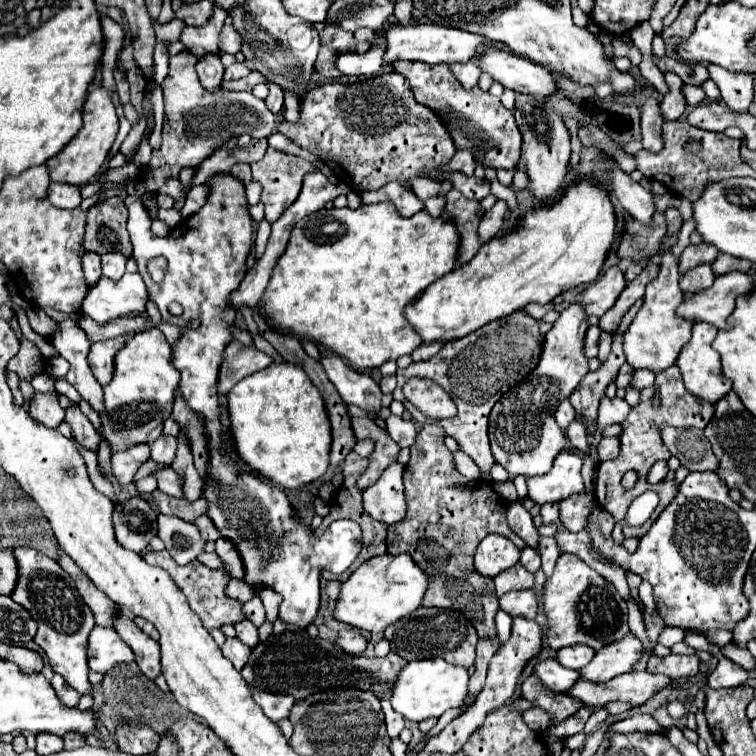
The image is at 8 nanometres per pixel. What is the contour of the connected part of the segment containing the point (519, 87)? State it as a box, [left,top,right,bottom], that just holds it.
[475,46,555,98]

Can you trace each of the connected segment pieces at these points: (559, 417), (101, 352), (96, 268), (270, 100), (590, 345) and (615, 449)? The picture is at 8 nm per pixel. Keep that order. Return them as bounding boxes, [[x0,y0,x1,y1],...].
[[555,400,575,430],[89,338,123,386],[83,252,101,284],[265,84,283,114],[585,326,599,358],[599,436,619,460]]

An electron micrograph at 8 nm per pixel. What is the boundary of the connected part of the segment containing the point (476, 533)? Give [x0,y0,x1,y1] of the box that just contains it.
[387,424,527,638]

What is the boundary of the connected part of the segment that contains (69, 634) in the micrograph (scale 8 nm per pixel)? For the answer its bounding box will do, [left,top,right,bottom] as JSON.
[11,548,95,694]

